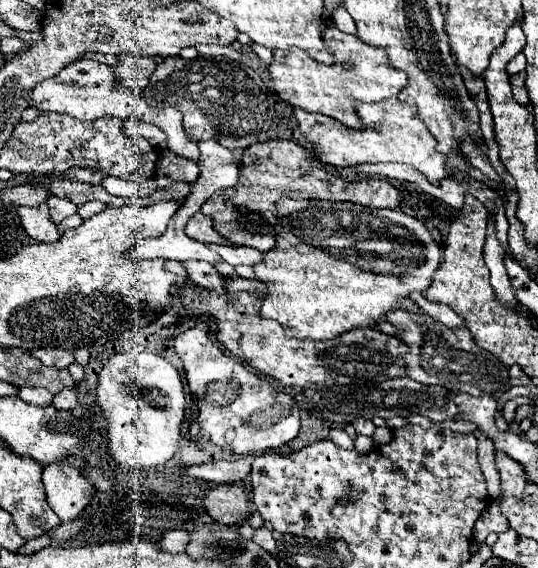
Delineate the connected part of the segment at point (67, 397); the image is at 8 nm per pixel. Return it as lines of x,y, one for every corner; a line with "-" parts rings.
64,388
62,392
58,392
52,400
52,406
56,410
72,410
76,406
76,392
72,388

